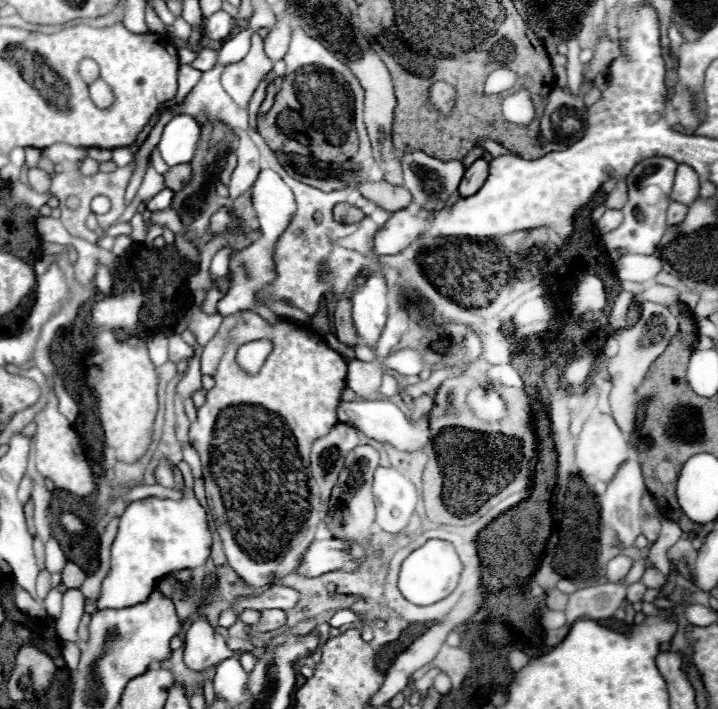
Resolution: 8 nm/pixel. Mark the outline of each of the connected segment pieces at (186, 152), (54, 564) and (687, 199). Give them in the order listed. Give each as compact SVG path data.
M176 114L164 128L158 152L168 166L190 162L194 158L202 126L190 114Z
M56 538L46 542L46 568L48 570L62 570L66 562L60 562L60 544Z
M680 164L670 198L688 206L698 198L698 188L700 188L698 174L688 164Z

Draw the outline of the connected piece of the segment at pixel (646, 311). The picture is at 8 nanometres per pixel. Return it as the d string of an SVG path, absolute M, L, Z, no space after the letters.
M644 302L642 304L642 316L640 320L632 326L626 328L620 338L620 352L616 358L612 358L608 362L608 372L614 384L614 390L610 394L610 402L612 402L612 412L614 412L614 420L618 422L618 426L622 428L622 432L632 432L634 430L634 422L636 422L636 408L638 408L638 394L636 388L642 384L650 364L666 350L668 342L672 340L672 336L678 332L678 318L660 304L654 302Z

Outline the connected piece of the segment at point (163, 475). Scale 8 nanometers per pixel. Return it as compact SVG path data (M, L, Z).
M162 460L160 464L158 464L158 468L156 468L156 480L158 480L158 484L162 484L162 486L174 486L174 476L172 476L172 464L168 464L166 460Z

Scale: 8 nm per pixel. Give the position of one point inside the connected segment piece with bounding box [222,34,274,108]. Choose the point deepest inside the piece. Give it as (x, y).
(240, 80)

